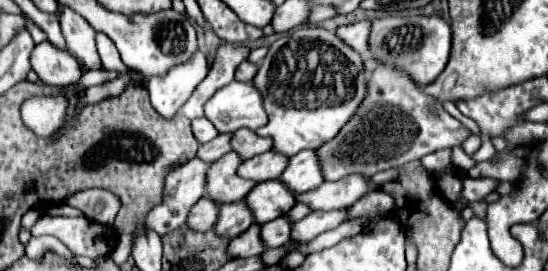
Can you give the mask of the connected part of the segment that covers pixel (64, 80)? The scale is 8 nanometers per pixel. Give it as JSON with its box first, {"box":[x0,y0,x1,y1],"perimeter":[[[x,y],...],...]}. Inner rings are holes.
{"box":[32,40,82,86],"perimeter":[[[48,40],[40,42],[32,52],[32,70],[48,86],[70,86],[82,76],[78,60],[70,52],[56,48]]]}

